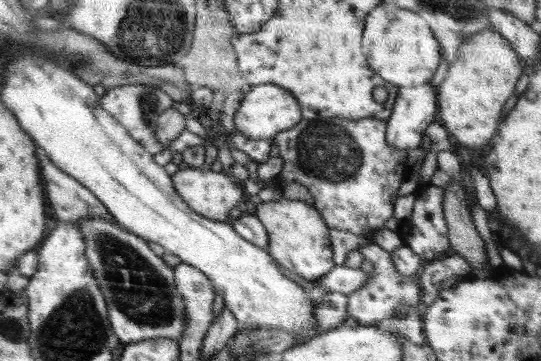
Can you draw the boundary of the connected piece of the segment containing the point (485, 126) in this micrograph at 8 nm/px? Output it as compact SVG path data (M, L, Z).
M487 29L469 36L464 45L460 45L456 58L439 85L440 123L463 148L482 148L495 135L502 107L522 75L520 55L508 39Z

